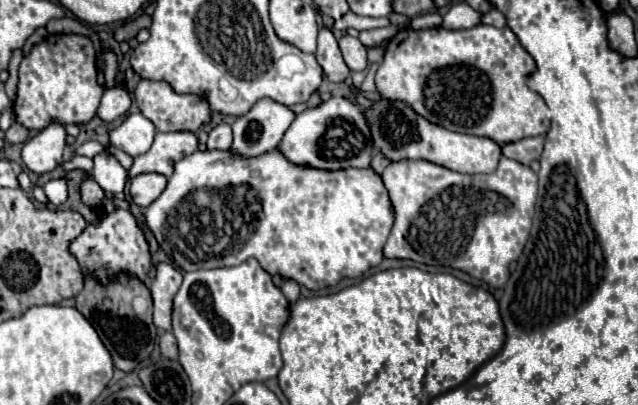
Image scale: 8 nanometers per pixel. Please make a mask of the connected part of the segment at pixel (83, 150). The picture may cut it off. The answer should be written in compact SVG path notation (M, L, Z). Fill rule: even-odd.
M90 140L90 142L80 144L80 146L76 148L76 154L78 154L78 156L86 156L86 158L94 158L94 156L96 156L96 154L100 154L102 150L104 150L104 144Z

